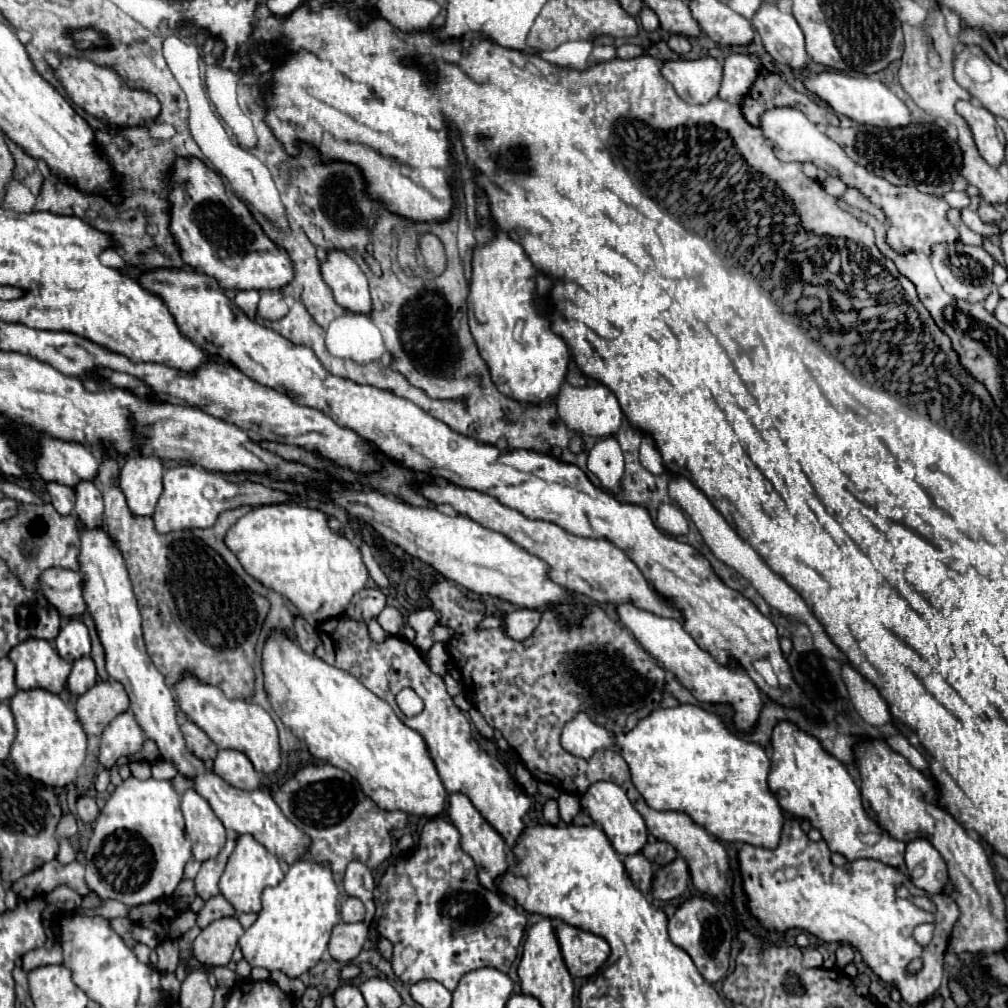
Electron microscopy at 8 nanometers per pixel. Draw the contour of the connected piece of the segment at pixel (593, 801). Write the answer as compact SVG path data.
M598 781L596 785L592 785L582 797L580 797L582 807L586 809L586 813L598 823L602 825L606 837L610 839L612 847L620 853L620 855L636 855L644 849L644 845L648 843L648 829L644 825L644 819L640 817L640 813L632 807L632 803L628 801L626 793L616 785L616 783L608 783L608 781Z

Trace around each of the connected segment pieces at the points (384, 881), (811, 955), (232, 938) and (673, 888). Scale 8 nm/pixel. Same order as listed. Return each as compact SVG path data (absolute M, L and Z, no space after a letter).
M440 817L430 819L424 825L420 841L410 857L406 859L398 857L386 869L374 891L374 901L376 901L376 915L374 915L376 927L380 935L394 945L394 957L392 957L394 973L406 985L434 979L442 983L448 991L454 991L458 987L458 981L466 973L480 967L494 967L508 973L510 965L518 955L518 945L522 941L522 933L528 921L496 891L480 887L474 861L460 849L458 829Z
M806 947L802 949L802 953L804 953L804 961L802 961L804 967L822 967L822 955L818 949Z
M226 917L214 921L206 929L202 929L202 933L194 939L192 953L202 965L210 965L210 967L228 965L242 935L244 929L238 923L238 919Z
M678 857L674 863L656 871L652 895L658 899L674 899L686 891L688 881L690 881L688 863L686 859Z

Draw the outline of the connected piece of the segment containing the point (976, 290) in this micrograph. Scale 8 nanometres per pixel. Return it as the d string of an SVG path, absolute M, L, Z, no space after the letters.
M960 241L956 245L936 245L934 255L932 255L932 267L936 271L936 277L942 289L956 299L978 303L978 301L984 301L994 291L994 283L992 283L994 257L982 247L964 245Z

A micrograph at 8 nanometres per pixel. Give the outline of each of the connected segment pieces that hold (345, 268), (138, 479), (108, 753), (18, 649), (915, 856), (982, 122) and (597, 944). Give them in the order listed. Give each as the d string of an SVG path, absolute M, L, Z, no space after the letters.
M330 249L324 261L320 261L320 271L340 307L370 313L368 279L346 251Z
M130 457L120 469L120 489L134 517L152 517L162 493L162 461L156 457Z
M122 713L102 733L100 743L100 763L110 769L120 755L134 755L142 749L146 737L138 727L138 721L132 713Z
M22 641L8 653L8 657L16 665L18 689L42 687L50 693L60 693L62 689L66 689L72 667L56 653L56 649L48 641Z
M916 839L906 845L906 869L916 887L930 895L944 893L948 883L946 863L928 841Z
M958 101L956 111L970 125L976 147L978 147L980 155L984 157L984 161L988 161L992 167L998 167L1000 163L1004 163L1006 139L1004 139L1004 131L1000 129L1000 125L994 119L994 115L974 101Z
M562 923L556 927L556 937L572 977L594 975L610 955L610 947L602 937L578 927Z

